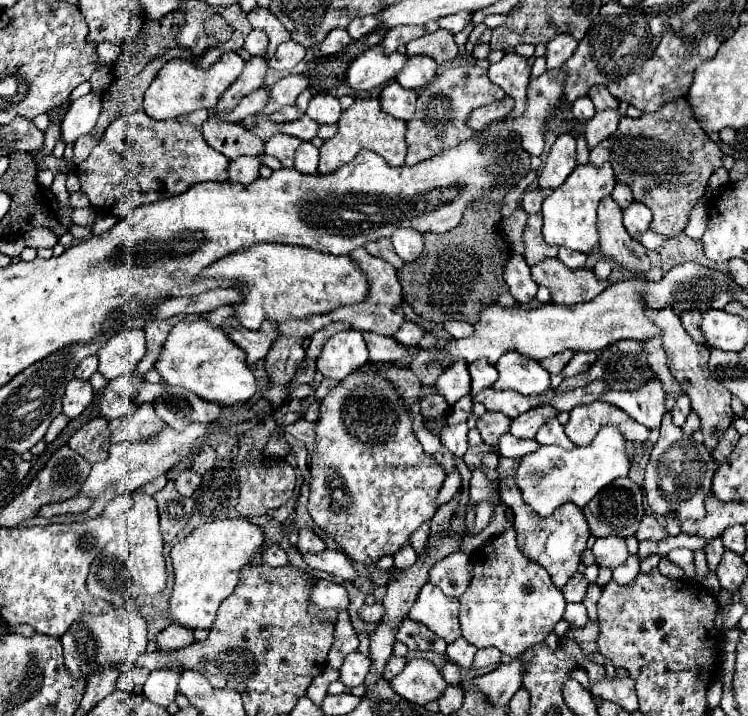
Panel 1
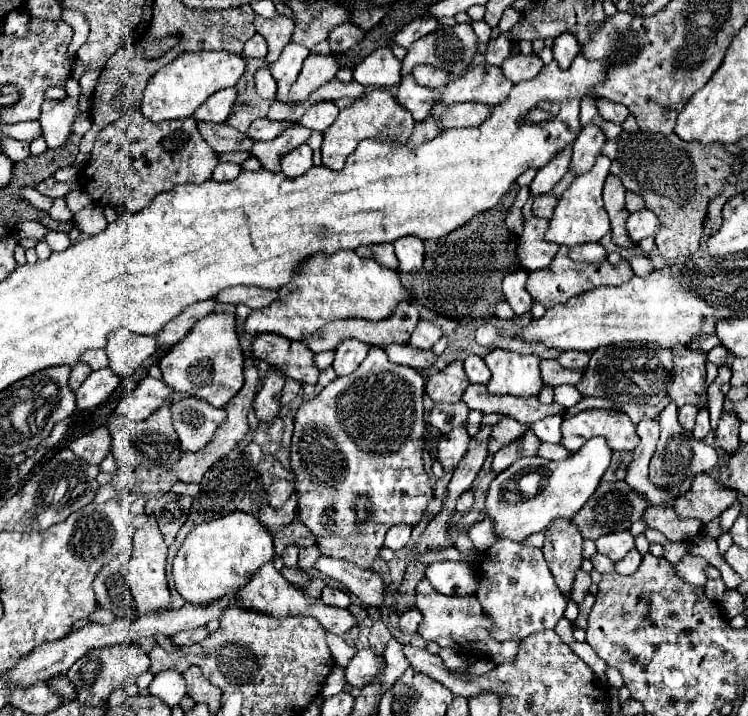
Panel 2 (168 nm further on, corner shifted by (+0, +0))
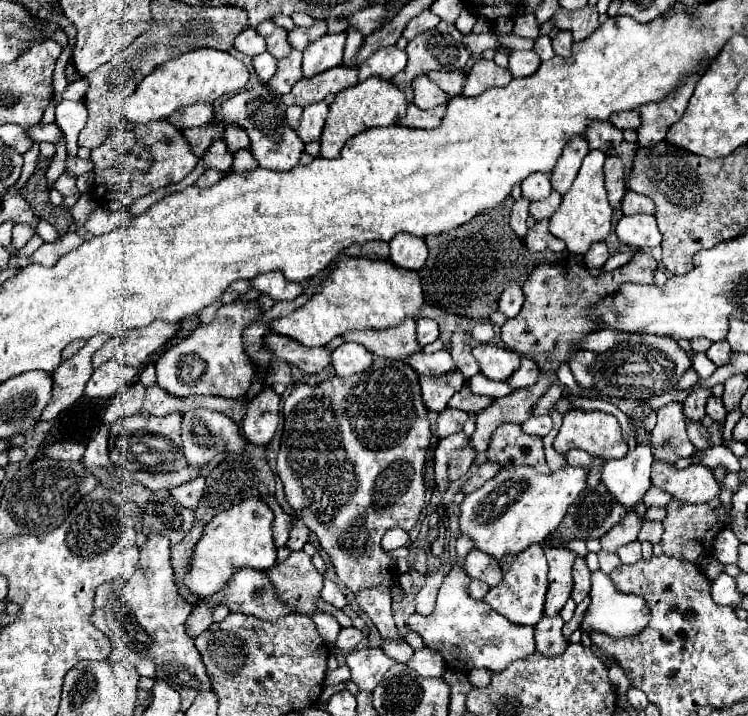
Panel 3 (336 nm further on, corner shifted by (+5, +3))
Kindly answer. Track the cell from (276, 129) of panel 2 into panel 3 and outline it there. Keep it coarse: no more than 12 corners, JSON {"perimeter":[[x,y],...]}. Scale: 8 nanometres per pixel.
{"perimeter":[[241,126],[225,128],[225,142],[231,152],[251,144]]}

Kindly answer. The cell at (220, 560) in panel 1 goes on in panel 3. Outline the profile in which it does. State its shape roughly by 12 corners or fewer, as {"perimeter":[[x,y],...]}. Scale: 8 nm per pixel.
{"perimeter":[[257,498],[219,512],[185,586],[205,598],[237,568],[275,564],[273,512]]}

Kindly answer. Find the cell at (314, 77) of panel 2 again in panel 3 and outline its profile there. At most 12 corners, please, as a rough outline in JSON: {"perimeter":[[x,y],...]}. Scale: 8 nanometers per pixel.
{"perimeter":[[325,34],[303,52],[303,78],[341,64],[345,34]]}

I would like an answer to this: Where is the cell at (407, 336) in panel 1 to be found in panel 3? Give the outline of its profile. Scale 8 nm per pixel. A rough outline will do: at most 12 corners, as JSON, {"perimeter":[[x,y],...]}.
{"perimeter":[[417,320],[417,342],[427,346],[439,338],[435,320]]}

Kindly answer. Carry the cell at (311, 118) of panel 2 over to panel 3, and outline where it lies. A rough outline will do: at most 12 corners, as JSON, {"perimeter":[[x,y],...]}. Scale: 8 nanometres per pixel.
{"perimeter":[[325,102],[303,108],[299,138],[319,140],[327,118]]}

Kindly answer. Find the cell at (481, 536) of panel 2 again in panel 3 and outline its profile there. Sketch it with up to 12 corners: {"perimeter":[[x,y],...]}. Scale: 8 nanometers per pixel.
{"perimeter":[[457,560],[433,614],[409,628],[449,666],[499,672],[535,652],[531,626],[515,626],[467,594]]}

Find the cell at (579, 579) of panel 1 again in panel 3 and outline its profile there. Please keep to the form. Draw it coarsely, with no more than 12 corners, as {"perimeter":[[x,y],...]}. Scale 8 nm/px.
{"perimeter":[[581,556],[573,564],[573,594],[579,604],[591,590],[589,568]]}

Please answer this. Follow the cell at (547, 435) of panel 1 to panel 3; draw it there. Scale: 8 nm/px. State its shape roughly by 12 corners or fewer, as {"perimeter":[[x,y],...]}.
{"perimeter":[[531,416],[521,424],[525,434],[547,436],[553,420],[545,416]]}

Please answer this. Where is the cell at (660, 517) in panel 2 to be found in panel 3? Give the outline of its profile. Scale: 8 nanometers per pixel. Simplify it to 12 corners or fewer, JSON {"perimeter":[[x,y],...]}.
{"perimeter":[[671,500],[661,538],[667,556],[709,556],[731,516],[719,506]]}

